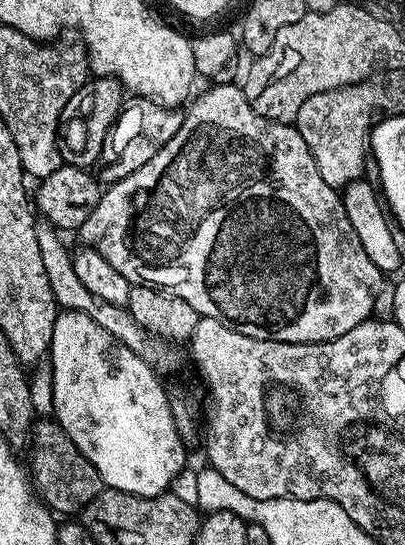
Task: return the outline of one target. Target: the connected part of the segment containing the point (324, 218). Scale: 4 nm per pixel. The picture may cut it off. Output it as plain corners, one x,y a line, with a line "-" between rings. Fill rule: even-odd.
211,85
209,89
204,91
198,99
195,97
185,107
185,118
180,130
176,132
176,136
172,137
172,140
169,140
168,144
160,148
152,160
148,160
142,168
137,168
131,175
124,176
115,184
105,187
103,196
96,204
96,208
92,208
88,220
84,220
84,224
80,227
80,235
82,234
83,238
81,241
87,246
100,248
104,260
108,260
108,264
112,264
112,268
116,268
116,272
120,272
120,276
124,276
131,284
135,286
157,286
169,293
176,294
178,297
188,300
188,304
192,304
192,308
199,316
220,320
244,336
252,336
256,340
276,340
277,342
330,342
333,338
344,336
344,332
352,332
352,328
356,328
356,324
366,321
374,314
374,301
378,299
378,291
383,289
382,278
384,278
384,274
383,271
376,268
376,264
372,264
372,260
368,260
368,252
364,252
364,248
360,244
360,236
356,236
352,224
348,224
348,212
344,212
341,193
335,187
324,184
324,176
320,176
320,168
316,168
316,160
312,160
312,152
308,148
308,144
304,144
304,136
300,136
297,125
274,122
270,118
260,117
252,108
252,104
248,104
245,89
241,85

